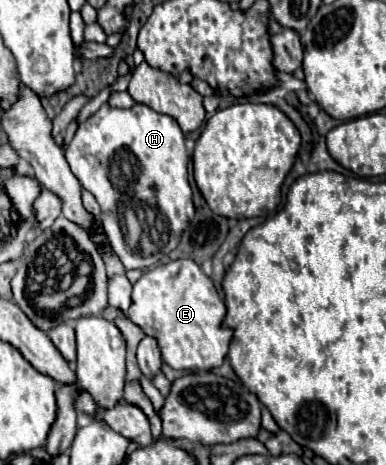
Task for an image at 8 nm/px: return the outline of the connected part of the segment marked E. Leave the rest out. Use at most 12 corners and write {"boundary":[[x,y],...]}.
{"boundary":[[190,258],[144,272],[128,316],[176,370],[228,354],[224,300]]}

